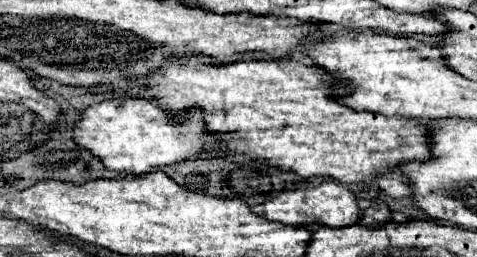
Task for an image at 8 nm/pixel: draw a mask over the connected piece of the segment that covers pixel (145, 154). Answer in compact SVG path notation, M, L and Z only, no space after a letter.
M121 96L91 104L73 124L71 140L99 158L107 170L147 174L151 168L175 164L195 154L209 154L213 140L203 126L201 110L189 110L175 120L165 110L159 110L159 106L143 98Z

